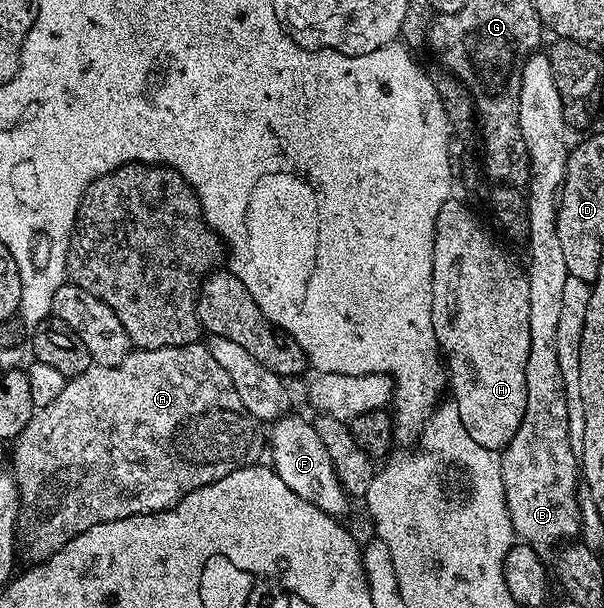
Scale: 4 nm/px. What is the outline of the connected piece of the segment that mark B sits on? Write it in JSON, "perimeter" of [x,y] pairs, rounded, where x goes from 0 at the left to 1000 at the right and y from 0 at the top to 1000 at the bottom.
{"perimeter":[[[887,84],[866,102],[866,115],[863,117],[863,163],[856,176],[856,189],[859,191],[859,207],[863,209],[863,222],[866,234],[873,243],[873,253],[879,263],[879,291],[873,296],[869,317],[873,326],[873,365],[876,367],[876,380],[873,382],[873,395],[869,408],[879,421],[879,431],[871,431],[869,447],[873,464],[876,465],[876,597],[869,597],[869,637],[873,638],[873,655],[869,656],[869,683],[863,689],[863,702],[856,702],[856,715],[849,715],[849,722],[829,742],[826,760],[829,762],[829,794],[836,794],[836,827],[843,840],[843,854],[846,865],[853,870],[854,885],[864,887],[871,895],[881,896],[884,903],[894,906],[917,905],[927,893],[944,891],[947,887],[957,885],[962,877],[962,859],[959,854],[959,806],[962,803],[962,758],[955,747],[949,742],[949,735],[942,729],[942,702],[939,689],[942,686],[940,671],[935,669],[935,630],[929,630],[929,604],[922,597],[922,523],[929,520],[929,490],[932,488],[935,474],[935,459],[942,454],[935,439],[935,419],[929,414],[929,393],[922,387],[919,375],[922,373],[922,347],[925,345],[925,319],[932,309],[932,296],[935,294],[935,281],[939,280],[939,255],[942,250],[942,237],[939,238],[937,219],[942,219],[942,207],[932,178],[929,176],[929,156],[922,156],[922,137],[916,137],[916,110],[909,104],[904,86]]]}

